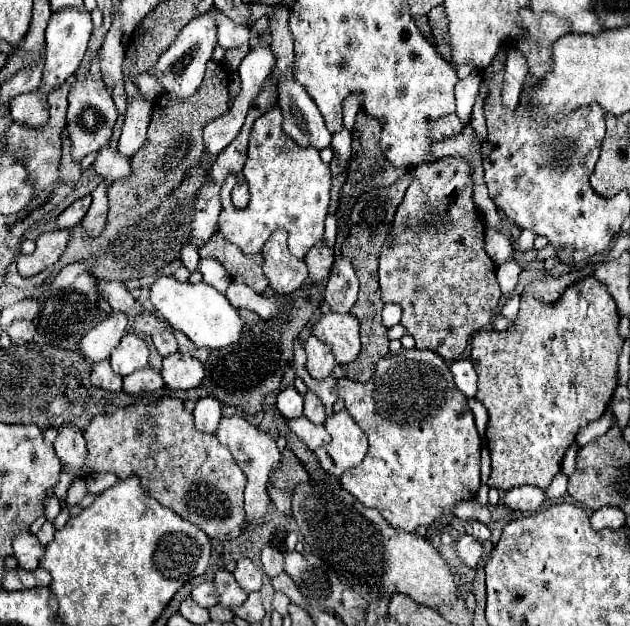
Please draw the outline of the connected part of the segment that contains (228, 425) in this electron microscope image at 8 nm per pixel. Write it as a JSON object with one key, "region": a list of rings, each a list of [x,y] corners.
{"region":[[[222,417],[222,423],[216,431],[216,437],[222,445],[226,445],[234,457],[234,461],[238,463],[238,467],[242,469],[242,473],[246,475],[248,483],[246,483],[246,499],[244,499],[244,511],[248,517],[248,523],[260,523],[262,519],[268,519],[268,479],[270,473],[278,467],[280,463],[280,451],[276,447],[276,439],[270,437],[268,433],[256,429],[254,425],[250,425],[246,419],[242,417]]]}

